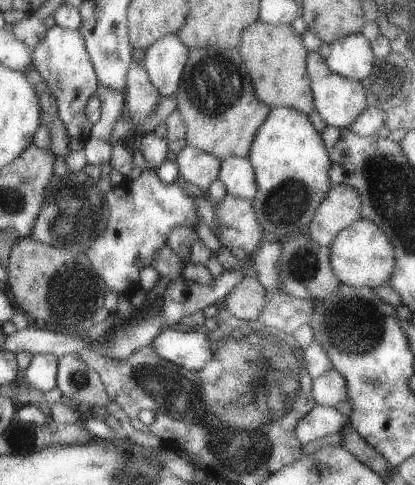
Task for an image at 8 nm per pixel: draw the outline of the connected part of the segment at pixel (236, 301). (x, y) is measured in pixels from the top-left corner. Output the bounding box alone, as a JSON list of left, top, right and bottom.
[223,277,266,321]

